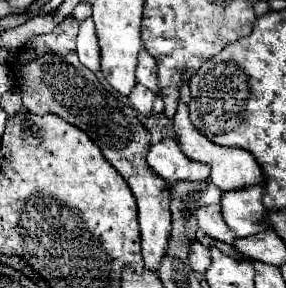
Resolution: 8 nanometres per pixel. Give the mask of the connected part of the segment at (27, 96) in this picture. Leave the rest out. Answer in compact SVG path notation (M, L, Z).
M69 18L61 22L51 34L35 36L29 46L35 50L35 60L25 62L23 76L19 80L19 90L23 96L23 106L31 114L57 114L81 128L103 152L103 156L117 168L117 172L129 184L137 206L139 206L139 226L141 226L141 254L145 268L151 272L159 270L159 264L167 252L171 234L171 212L169 212L169 192L165 182L147 168L145 154L149 152L147 128L135 116L135 110L123 104L119 98L109 94L97 76L81 66L75 54L77 20Z

